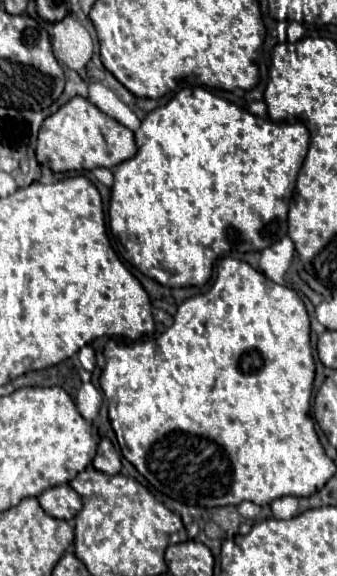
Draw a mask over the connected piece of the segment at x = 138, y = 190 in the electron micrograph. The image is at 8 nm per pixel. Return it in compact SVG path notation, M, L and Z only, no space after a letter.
M192 87L192 89L182 89L170 103L148 113L148 117L142 121L140 129L134 135L136 135L138 153L132 159L128 159L112 169L114 185L112 185L108 217L110 217L110 231L120 243L120 255L132 267L136 267L140 273L144 273L146 277L150 277L166 287L202 287L210 279L214 261L218 257L234 253L234 259L242 259L246 253L266 249L266 247L274 245L278 239L286 237L286 233L288 233L288 205L294 195L298 171L304 163L308 145L310 145L310 133L302 123L290 125L290 123L276 123L270 119L262 119L262 117L248 113L246 109L240 109L238 105L234 105L222 97L216 97L214 93L210 93L202 87Z

